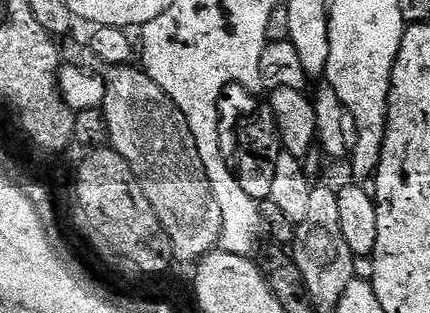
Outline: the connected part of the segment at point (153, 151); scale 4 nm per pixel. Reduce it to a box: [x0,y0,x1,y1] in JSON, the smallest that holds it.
[101,66,221,261]

